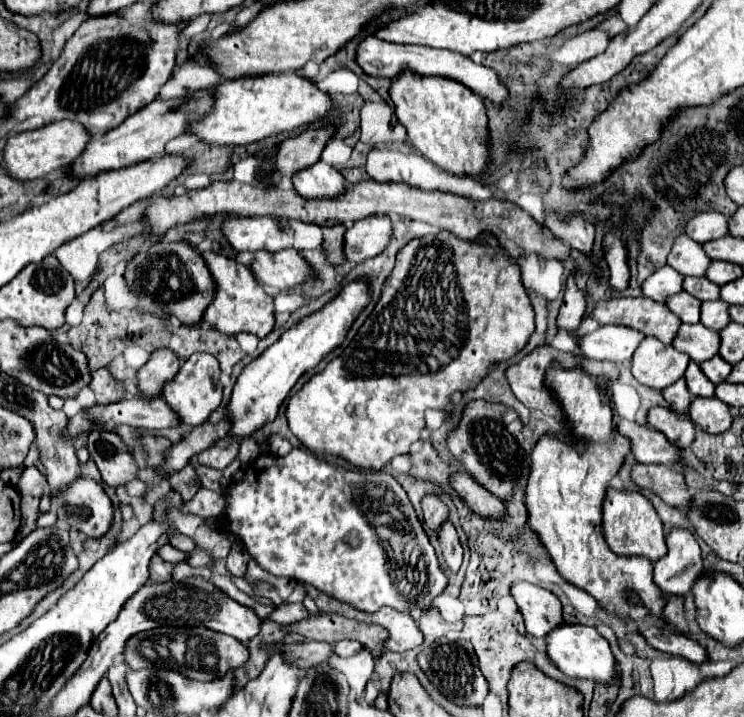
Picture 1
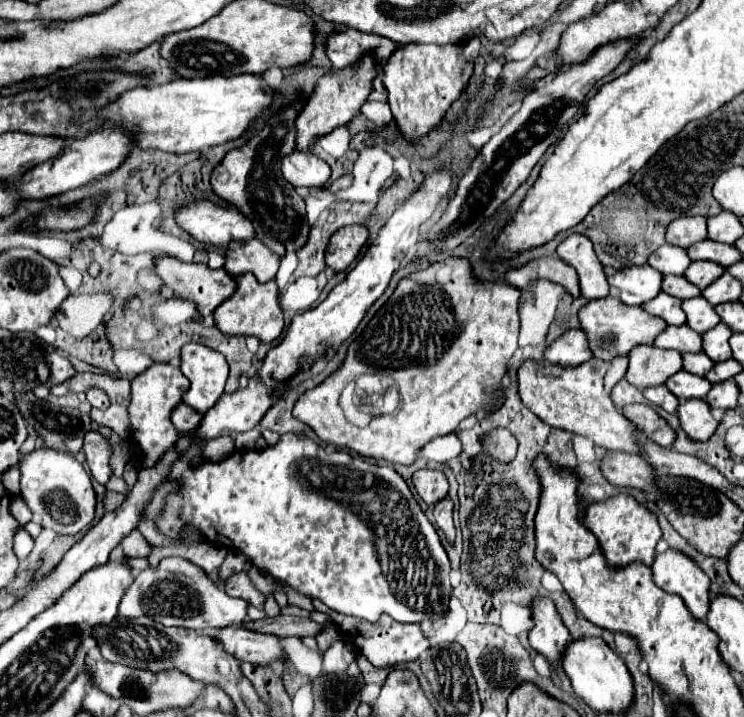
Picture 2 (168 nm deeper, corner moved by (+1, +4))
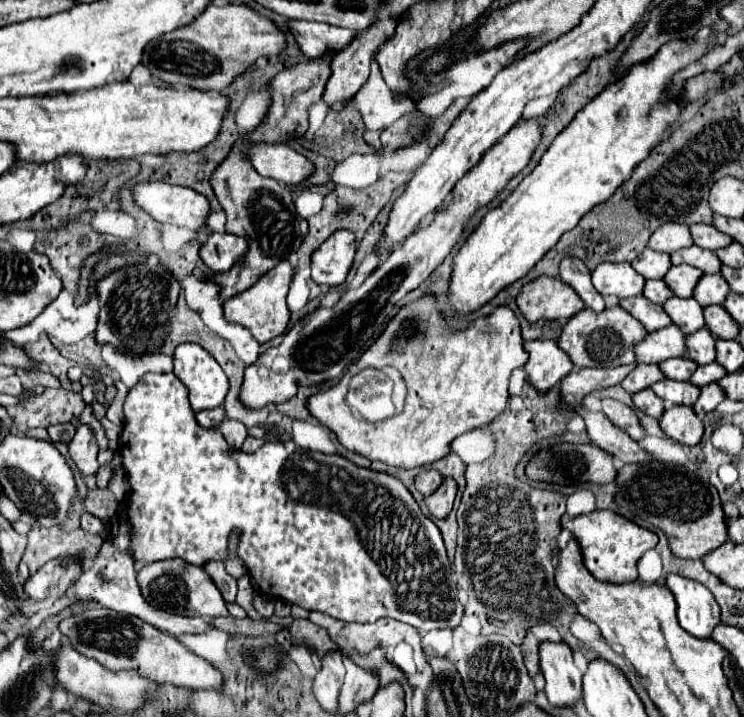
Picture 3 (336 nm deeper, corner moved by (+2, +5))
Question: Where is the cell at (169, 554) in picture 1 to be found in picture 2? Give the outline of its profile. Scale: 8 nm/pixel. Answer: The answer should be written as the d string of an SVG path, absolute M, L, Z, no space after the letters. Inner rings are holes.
M133 530L133 534L129 534L129 536L125 536L121 540L121 546L123 546L125 556L129 556L129 558L145 558L153 550L153 546L145 538L141 538L141 534L137 530Z

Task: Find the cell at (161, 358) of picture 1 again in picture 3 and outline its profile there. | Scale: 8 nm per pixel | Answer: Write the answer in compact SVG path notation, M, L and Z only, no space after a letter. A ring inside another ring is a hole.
M146 373L126 395L124 401L124 431L120 437L120 457L122 467L128 475L132 495L124 499L124 513L128 513L128 521L132 521L132 537L130 537L130 553L136 561L136 567L180 557L192 565L202 567L208 561L226 561L228 559L228 535L232 529L240 529L242 537L238 543L236 555L244 561L248 573L256 581L262 595L270 595L274 599L288 601L308 611L320 611L334 619L356 621L356 623L374 623L380 617L392 617L402 623L408 623L420 631L432 629L456 629L462 619L462 603L456 599L456 581L452 577L450 561L446 557L444 541L440 529L420 511L410 491L396 479L386 473L376 473L370 469L356 467L348 459L340 455L324 455L316 451L308 451L298 447L294 441L286 443L264 443L256 453L244 453L228 447L222 433L218 429L204 429L198 425L194 411L188 403L188 389L174 377L174 373Z

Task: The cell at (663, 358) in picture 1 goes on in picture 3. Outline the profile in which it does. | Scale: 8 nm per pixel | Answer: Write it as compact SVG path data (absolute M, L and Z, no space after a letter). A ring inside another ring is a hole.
M640 363L620 385L628 391L628 393L636 393L642 391L650 385L654 385L656 381L662 381L664 373L658 369L658 365L648 365L648 363Z

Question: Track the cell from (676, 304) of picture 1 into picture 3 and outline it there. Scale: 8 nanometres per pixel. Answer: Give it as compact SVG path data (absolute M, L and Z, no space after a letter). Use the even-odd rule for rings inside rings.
M640 295L628 297L628 299L620 299L618 305L620 305L622 309L626 309L628 313L632 313L632 317L638 319L638 321L646 327L648 333L658 331L658 329L664 329L664 327L668 327L668 325L672 323L672 321L668 319L668 315L664 313L662 305L656 305L656 303L644 299L644 297L640 297Z

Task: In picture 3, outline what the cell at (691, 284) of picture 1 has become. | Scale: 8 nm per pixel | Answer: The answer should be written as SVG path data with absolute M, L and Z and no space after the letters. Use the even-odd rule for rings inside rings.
M654 279L654 281L646 281L646 283L644 283L642 295L644 295L646 299L650 299L652 303L662 305L662 303L664 303L666 299L670 299L674 293L664 285L662 279Z

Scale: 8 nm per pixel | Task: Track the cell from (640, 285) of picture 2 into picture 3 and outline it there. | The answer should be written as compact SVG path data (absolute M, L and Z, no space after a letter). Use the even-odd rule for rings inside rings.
M602 263L592 273L592 285L604 297L606 308L610 308L618 304L618 299L640 295L644 277L640 277L630 263Z

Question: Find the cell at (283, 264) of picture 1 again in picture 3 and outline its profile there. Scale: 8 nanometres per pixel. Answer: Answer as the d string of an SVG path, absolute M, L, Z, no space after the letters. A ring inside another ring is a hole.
M210 233L206 243L202 243L200 247L200 259L214 273L224 273L246 251L248 251L246 239L230 235L230 233Z

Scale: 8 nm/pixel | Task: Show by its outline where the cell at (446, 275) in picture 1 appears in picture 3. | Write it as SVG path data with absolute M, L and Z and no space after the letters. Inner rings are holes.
M424 297L400 309L378 341L350 365L336 387L308 399L308 409L322 425L336 433L346 449L390 467L414 469L446 457L450 443L458 435L488 425L498 413L504 413L508 379L514 369L526 365L526 357L518 319L508 307L498 307L492 315L476 319L464 331L452 331L436 311L434 299ZM380 365L392 365L400 371L408 391L404 409L378 423L356 419L346 403L348 383L362 369L376 369Z

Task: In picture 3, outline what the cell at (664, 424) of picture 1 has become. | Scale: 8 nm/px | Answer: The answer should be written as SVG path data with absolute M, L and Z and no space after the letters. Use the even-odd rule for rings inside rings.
M602 399L602 411L616 427L624 429L634 441L640 441L646 435L646 431L642 429L642 425L636 419L636 413L630 407L626 407L624 403L614 401L614 399Z

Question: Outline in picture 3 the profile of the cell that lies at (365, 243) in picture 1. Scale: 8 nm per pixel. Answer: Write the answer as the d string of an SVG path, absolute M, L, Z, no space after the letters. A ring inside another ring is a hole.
M336 231L316 253L312 255L312 279L320 287L336 287L344 283L356 253L354 235L348 231Z

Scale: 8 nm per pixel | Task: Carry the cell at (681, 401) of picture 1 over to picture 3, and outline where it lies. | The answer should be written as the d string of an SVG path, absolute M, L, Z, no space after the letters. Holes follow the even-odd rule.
M644 389L644 391L634 393L634 395L632 395L632 403L634 403L636 409L640 409L640 411L644 411L646 415L652 415L652 417L656 417L656 419L660 419L662 413L664 413L664 401L662 401L660 397L656 397L656 395L652 393L652 389Z

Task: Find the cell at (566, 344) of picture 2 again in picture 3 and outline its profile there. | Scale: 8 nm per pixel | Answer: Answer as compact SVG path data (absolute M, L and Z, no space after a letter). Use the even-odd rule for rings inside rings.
M546 339L524 341L524 349L528 351L528 363L524 365L524 373L526 373L524 379L538 393L548 393L572 369L570 357L554 341L546 341Z

